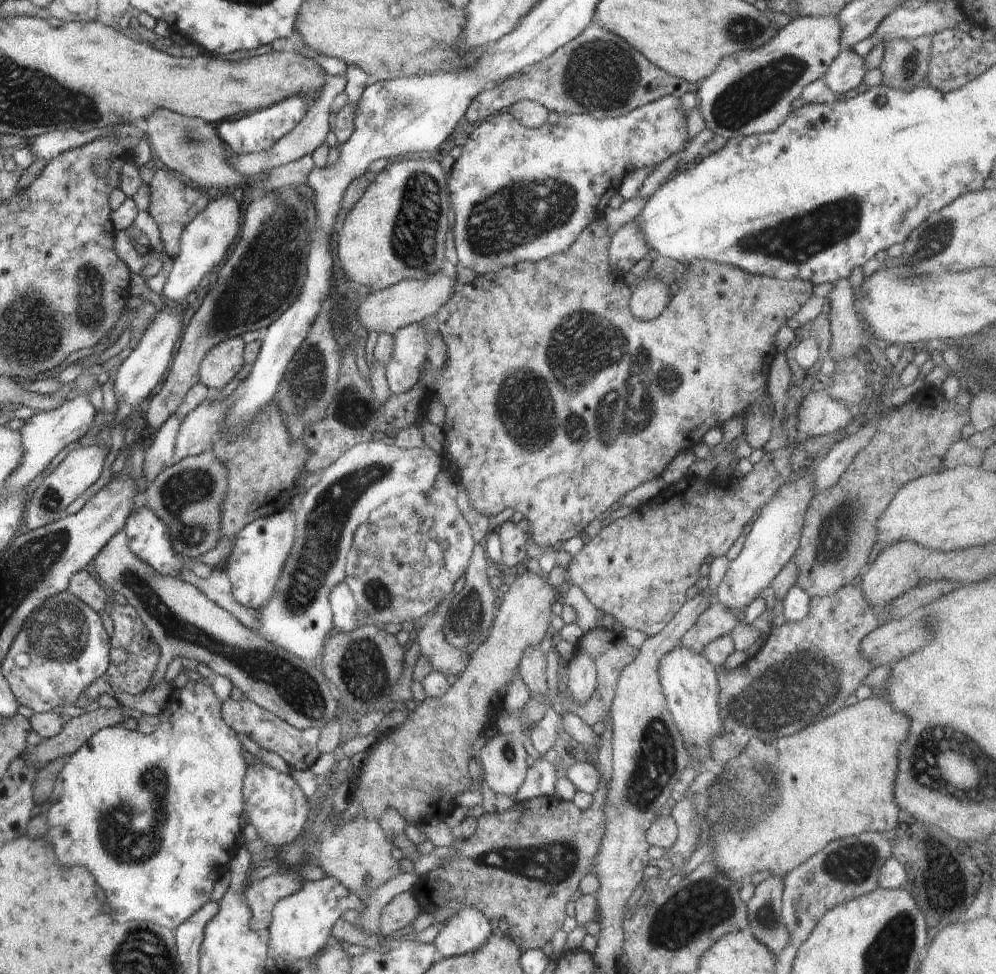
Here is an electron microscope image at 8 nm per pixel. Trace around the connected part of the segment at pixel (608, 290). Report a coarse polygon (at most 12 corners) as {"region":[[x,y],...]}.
{"region":[[594,220],[460,286],[439,400],[476,512],[553,548],[744,415],[812,282],[688,260],[652,320]]}

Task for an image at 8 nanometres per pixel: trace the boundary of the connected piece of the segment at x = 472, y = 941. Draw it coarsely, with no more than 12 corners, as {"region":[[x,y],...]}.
{"region":[[472,904],[446,919],[433,943],[440,958],[478,952],[489,919]]}

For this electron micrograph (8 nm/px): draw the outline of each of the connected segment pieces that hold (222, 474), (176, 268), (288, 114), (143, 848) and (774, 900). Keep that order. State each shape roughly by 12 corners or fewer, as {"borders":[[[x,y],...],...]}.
{"borders":[[[206,450],[162,468],[142,503],[190,560],[222,538],[226,466]],[[219,194],[188,223],[164,284],[184,298],[222,264],[241,230],[240,208]],[[293,96],[216,130],[235,155],[266,152],[304,118]],[[212,675],[55,778],[44,839],[118,922],[212,898],[248,764]],[[763,877],[747,903],[751,935],[779,956],[783,882]]]}

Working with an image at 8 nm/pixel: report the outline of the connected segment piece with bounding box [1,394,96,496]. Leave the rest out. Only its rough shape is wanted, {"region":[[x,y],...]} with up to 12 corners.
{"region":[[86,396],[26,418],[25,456],[1,495],[26,493],[63,448],[89,432]]}

